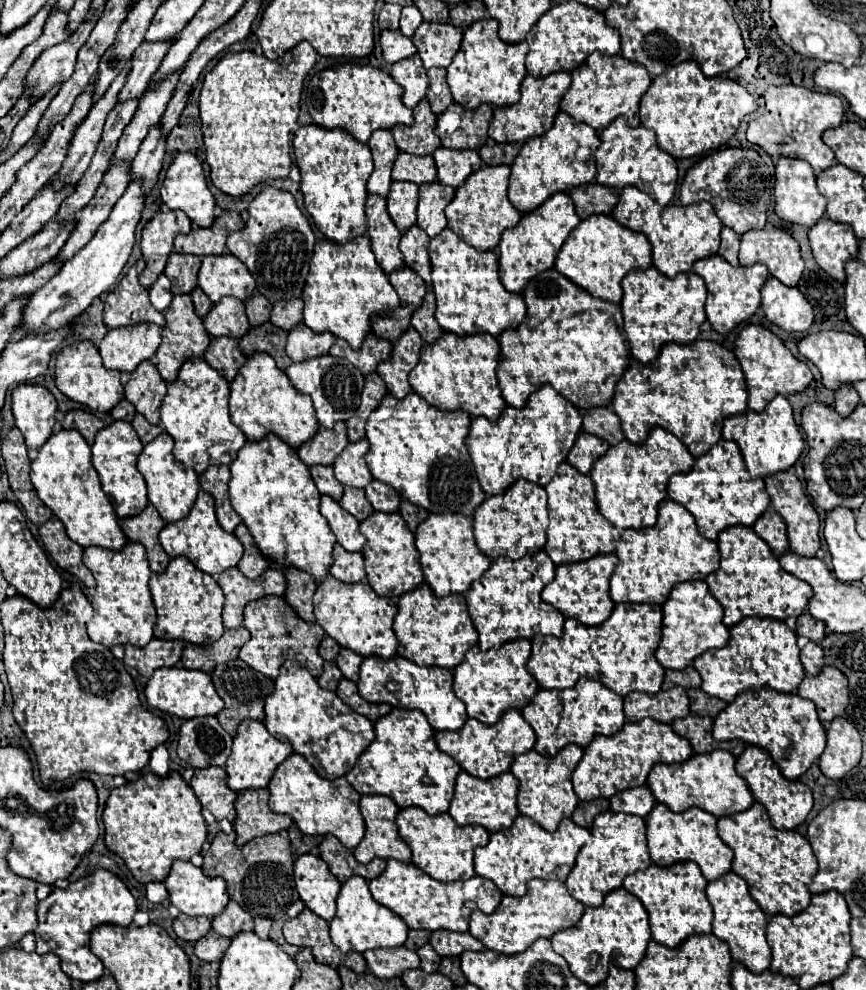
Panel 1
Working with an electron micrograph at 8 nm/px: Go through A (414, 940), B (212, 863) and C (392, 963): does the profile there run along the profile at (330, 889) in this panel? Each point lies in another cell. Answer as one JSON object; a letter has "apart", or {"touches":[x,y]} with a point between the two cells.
{"A":"apart","B":{"touches":[294,879]},"C":"apart"}

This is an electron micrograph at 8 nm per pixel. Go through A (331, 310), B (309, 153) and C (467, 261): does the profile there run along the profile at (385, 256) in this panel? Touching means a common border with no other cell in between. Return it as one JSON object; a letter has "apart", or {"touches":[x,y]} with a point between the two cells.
{"A":{"touches":[375,256]},"B":{"touches":[365,214]},"C":"apart"}

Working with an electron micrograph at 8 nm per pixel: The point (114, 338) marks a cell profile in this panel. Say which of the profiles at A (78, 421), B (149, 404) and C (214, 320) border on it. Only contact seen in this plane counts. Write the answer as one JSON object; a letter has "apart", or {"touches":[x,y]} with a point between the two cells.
{"A":"apart","B":{"touches":[140,363]},"C":"apart"}

